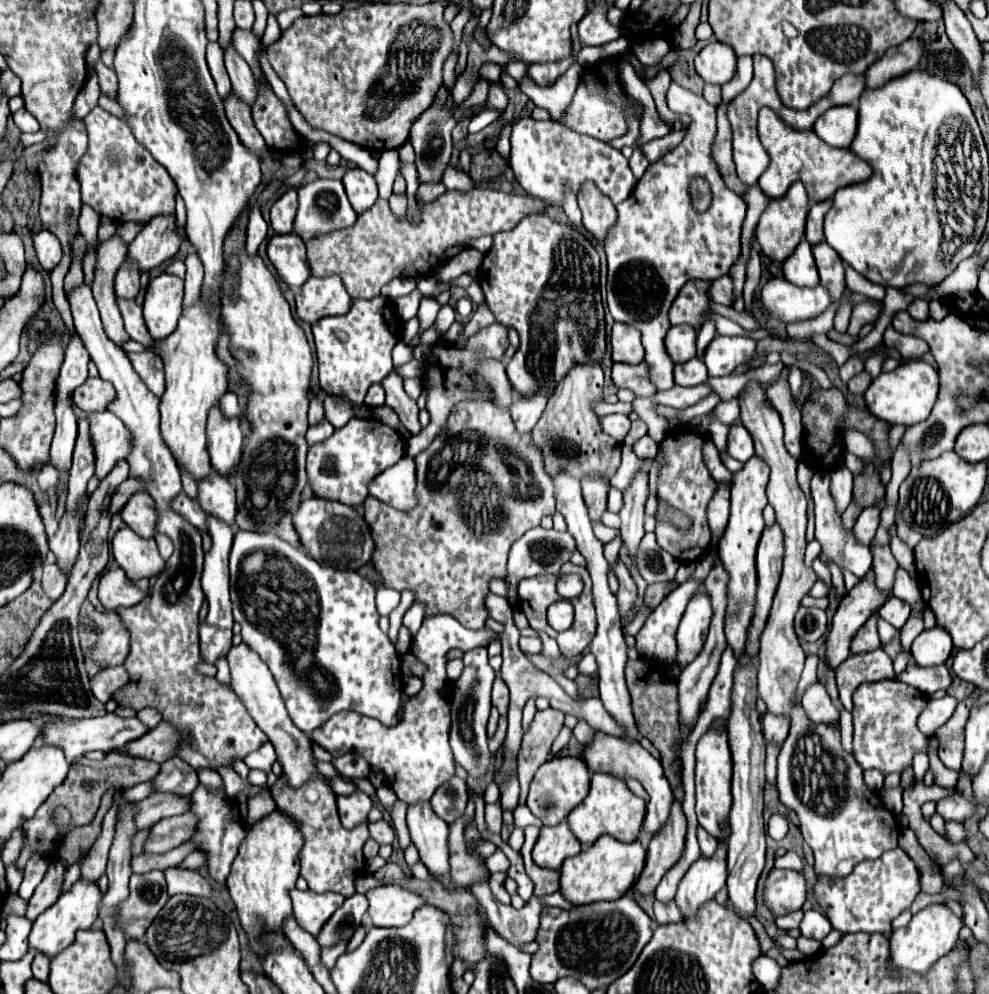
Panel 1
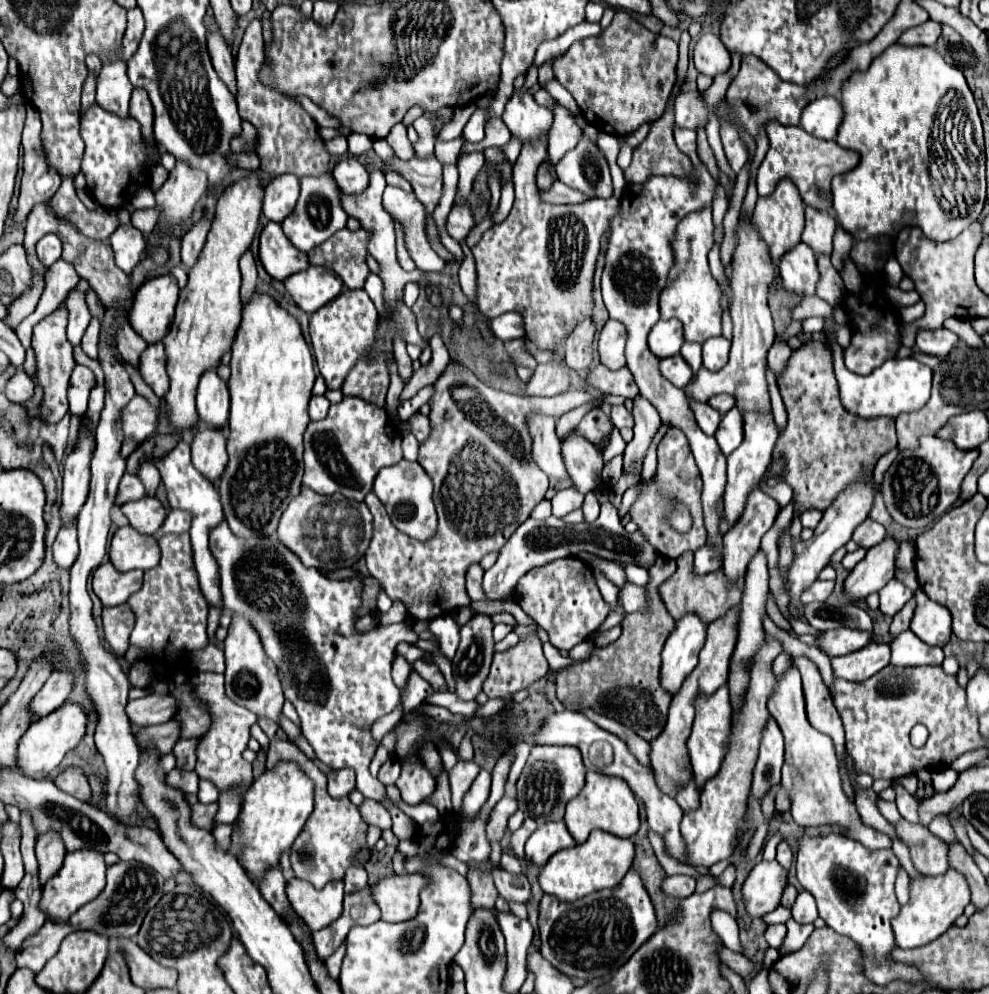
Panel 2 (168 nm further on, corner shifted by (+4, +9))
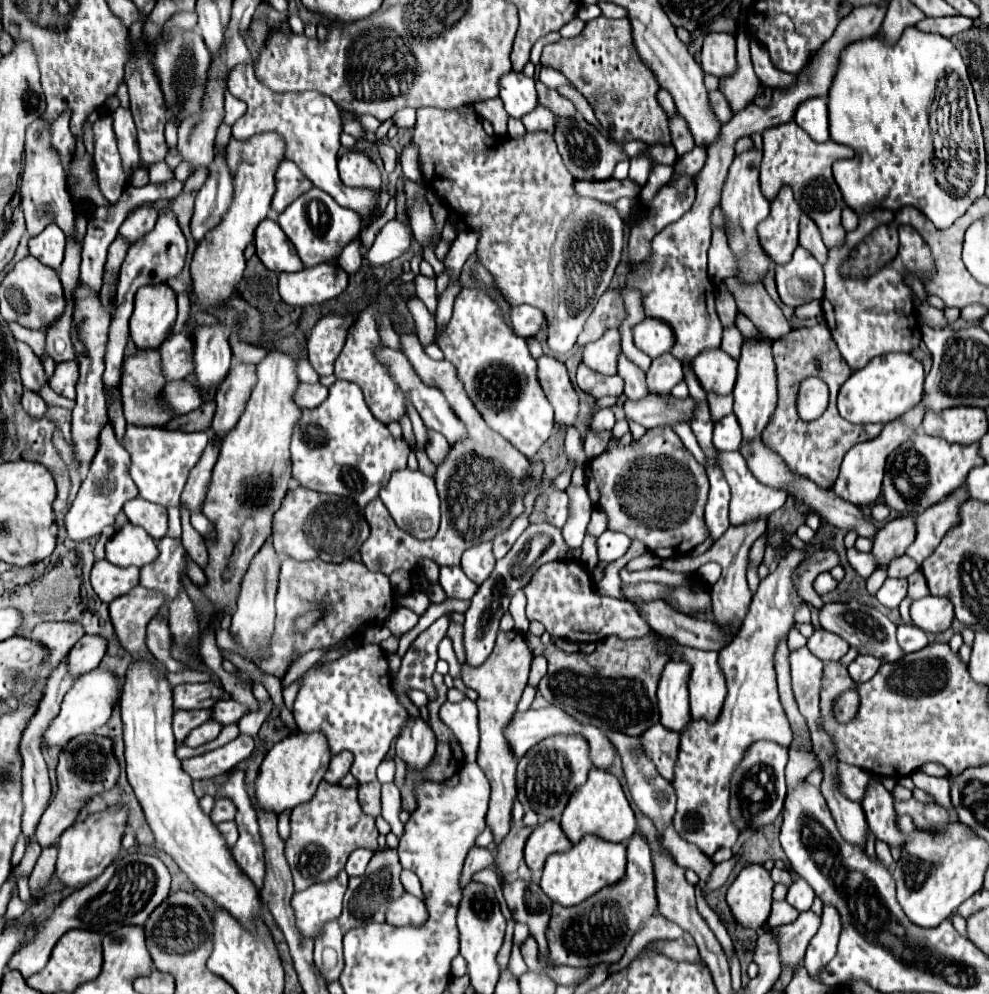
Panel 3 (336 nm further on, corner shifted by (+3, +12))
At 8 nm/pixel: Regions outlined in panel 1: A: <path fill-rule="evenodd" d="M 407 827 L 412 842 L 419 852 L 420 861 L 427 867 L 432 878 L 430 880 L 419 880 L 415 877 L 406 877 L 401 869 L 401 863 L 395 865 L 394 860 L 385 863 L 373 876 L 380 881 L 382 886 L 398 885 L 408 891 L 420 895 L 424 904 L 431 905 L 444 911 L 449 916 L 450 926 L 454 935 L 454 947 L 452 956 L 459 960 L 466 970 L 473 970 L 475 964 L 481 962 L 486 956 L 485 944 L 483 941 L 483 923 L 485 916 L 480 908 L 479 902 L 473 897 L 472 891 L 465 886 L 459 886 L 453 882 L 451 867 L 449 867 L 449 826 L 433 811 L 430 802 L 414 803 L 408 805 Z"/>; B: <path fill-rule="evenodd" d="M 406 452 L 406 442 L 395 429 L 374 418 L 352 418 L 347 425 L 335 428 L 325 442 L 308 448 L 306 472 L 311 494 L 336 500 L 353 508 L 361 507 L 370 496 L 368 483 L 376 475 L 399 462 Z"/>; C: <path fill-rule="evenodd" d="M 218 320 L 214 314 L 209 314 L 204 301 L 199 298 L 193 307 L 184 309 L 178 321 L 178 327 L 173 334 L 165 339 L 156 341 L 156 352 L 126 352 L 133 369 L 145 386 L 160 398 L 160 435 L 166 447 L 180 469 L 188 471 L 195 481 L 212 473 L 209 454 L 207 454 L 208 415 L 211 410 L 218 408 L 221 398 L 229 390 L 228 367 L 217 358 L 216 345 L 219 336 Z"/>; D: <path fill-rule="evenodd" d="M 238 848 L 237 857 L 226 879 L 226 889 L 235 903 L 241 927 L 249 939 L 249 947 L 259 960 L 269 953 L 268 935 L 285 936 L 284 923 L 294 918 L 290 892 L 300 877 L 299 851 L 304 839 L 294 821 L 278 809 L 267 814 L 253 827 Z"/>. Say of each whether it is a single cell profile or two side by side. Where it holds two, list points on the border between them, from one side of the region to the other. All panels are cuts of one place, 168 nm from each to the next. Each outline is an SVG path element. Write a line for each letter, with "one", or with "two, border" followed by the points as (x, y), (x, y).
A: two, border (432, 878), (435, 878), (444, 889), (449, 891), (466, 889)
B: one
C: two, border (155, 352), (163, 362), (165, 385), (160, 397)
D: one

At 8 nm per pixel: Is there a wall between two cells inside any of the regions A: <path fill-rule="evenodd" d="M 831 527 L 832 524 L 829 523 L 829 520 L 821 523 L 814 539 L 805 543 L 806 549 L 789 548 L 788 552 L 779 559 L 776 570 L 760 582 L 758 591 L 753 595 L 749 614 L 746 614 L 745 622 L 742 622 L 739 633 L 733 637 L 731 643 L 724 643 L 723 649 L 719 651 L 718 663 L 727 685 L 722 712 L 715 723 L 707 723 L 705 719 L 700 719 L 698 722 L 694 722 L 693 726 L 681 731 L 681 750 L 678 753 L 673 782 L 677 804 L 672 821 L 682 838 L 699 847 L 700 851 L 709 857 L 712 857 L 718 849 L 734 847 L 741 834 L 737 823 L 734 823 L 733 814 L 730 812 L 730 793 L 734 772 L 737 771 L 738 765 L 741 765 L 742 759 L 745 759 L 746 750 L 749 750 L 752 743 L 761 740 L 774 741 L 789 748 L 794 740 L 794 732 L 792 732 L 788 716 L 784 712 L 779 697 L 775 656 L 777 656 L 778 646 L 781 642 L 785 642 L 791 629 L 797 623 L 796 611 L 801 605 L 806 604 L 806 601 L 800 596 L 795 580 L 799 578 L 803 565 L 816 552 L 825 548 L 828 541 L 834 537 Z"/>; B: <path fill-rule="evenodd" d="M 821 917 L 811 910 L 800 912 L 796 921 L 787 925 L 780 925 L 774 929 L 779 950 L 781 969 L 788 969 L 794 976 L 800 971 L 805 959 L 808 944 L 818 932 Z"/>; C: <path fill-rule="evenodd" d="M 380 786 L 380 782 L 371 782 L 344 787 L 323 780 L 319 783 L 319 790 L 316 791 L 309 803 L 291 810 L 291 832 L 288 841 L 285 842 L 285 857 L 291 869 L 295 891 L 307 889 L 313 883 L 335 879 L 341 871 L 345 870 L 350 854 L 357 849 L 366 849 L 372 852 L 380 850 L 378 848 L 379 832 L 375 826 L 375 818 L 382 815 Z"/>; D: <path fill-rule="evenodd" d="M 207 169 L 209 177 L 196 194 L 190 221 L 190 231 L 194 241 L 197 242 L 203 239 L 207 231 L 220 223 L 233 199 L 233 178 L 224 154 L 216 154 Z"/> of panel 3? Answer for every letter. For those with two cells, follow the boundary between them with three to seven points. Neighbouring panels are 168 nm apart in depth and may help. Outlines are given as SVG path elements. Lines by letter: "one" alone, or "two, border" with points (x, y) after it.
A: one
B: one
C: two, border (358, 785), (356, 798), (359, 807), (366, 814), (374, 818)
D: one

